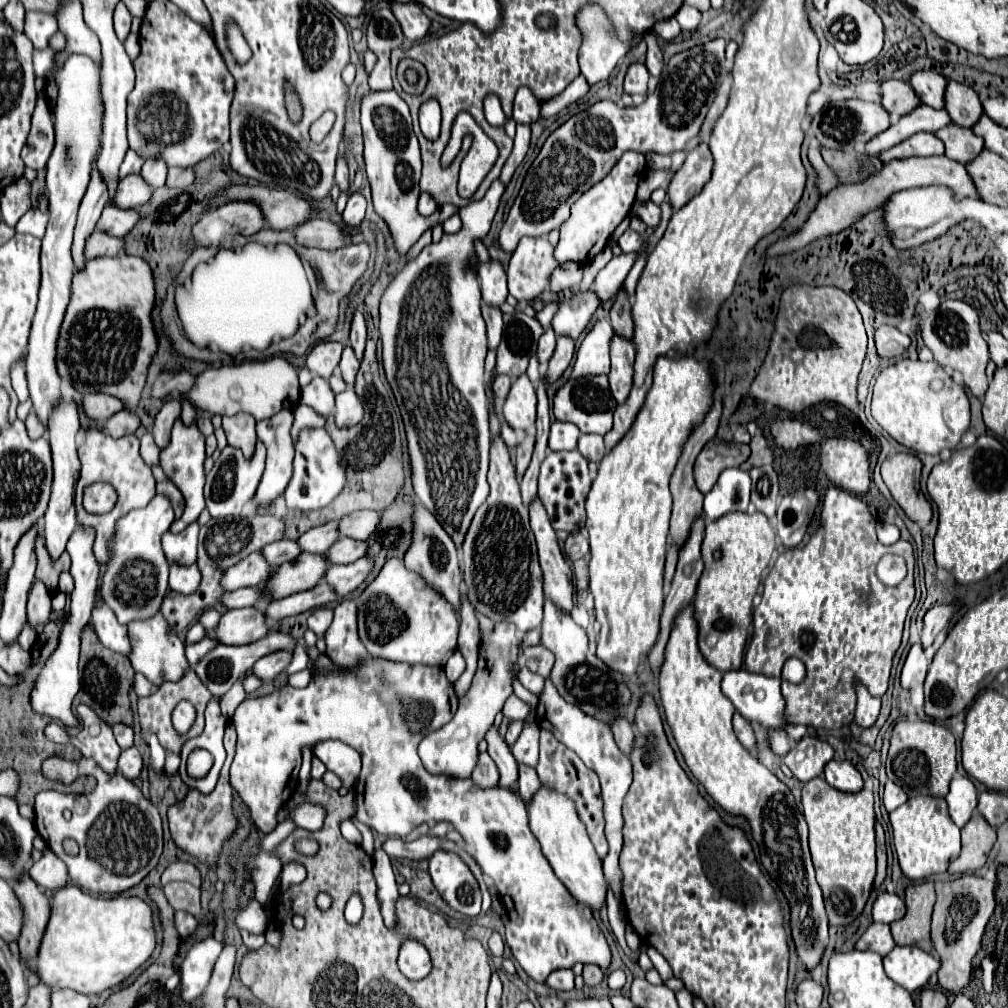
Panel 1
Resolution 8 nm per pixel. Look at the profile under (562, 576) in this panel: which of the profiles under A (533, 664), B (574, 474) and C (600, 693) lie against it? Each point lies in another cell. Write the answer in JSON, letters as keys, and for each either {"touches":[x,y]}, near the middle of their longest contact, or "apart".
{"A":"apart","B":{"touches":[546,513]},"C":{"touches":[557,605]}}

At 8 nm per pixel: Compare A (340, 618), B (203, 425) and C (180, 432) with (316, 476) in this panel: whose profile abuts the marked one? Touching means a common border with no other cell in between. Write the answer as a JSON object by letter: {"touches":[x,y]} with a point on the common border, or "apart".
{"A":"apart","B":"apart","C":"apart"}

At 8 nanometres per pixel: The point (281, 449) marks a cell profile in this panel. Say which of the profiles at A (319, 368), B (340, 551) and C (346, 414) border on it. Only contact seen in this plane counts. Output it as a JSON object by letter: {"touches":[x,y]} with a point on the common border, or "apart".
{"A":"apart","B":"apart","C":"apart"}

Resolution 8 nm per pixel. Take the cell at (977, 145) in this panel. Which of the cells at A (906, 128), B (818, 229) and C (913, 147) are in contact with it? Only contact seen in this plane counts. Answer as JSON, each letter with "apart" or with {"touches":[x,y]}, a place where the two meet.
{"A":{"touches":[943,127]},"B":{"touches":[954,160]},"C":{"touches":[942,141]}}

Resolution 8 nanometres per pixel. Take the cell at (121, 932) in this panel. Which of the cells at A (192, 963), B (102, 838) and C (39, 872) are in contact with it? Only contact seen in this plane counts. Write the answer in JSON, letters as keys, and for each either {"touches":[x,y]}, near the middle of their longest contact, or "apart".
{"A":"apart","B":{"touches":[93,893]},"C":{"touches":[59,888]}}

